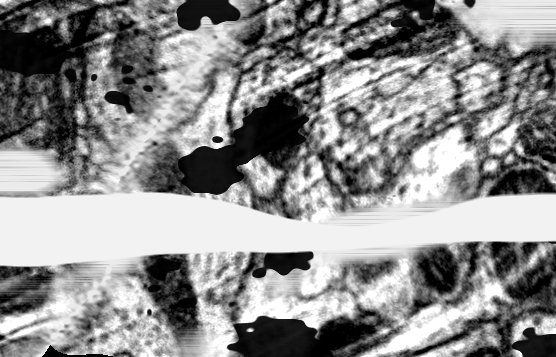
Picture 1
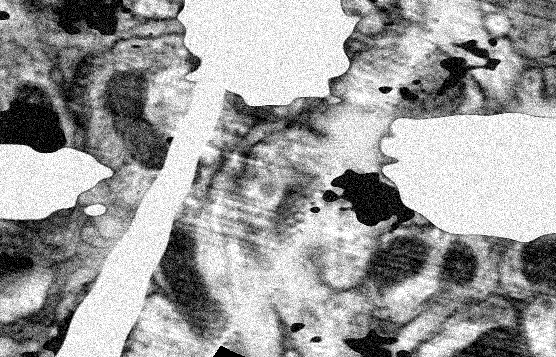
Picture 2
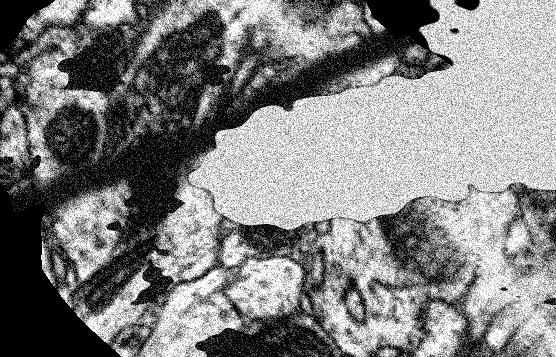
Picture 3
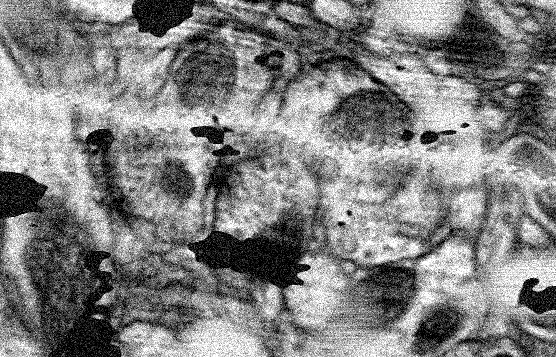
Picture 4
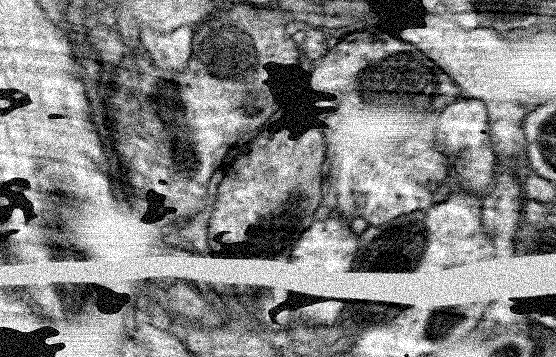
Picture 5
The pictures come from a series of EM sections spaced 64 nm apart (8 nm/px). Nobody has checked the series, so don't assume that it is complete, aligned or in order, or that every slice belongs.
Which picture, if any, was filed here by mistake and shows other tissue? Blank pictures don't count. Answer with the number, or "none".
none

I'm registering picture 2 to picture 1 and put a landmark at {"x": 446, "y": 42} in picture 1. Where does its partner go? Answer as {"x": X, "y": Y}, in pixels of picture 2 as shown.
{"x": 458, "y": 92}

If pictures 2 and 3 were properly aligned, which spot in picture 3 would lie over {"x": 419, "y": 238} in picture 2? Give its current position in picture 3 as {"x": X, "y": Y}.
{"x": 328, "y": 353}

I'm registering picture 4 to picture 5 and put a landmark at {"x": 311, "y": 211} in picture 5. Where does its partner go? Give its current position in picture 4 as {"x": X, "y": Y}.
{"x": 303, "y": 244}

